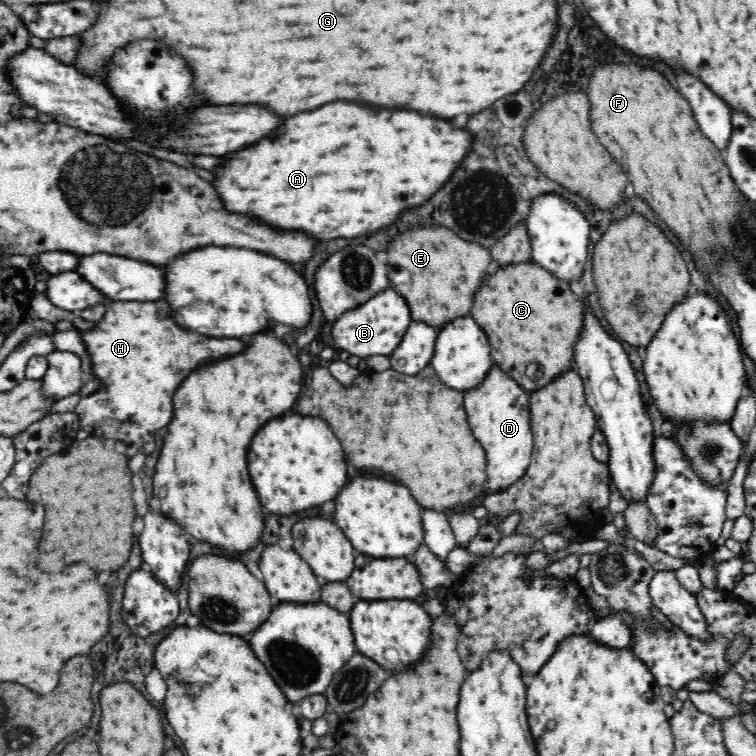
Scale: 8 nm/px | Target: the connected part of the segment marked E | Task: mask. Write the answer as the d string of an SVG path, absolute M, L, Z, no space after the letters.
M422 228L422 230L414 230L408 232L400 238L396 238L396 242L388 248L388 278L390 278L390 286L394 292L400 292L400 296L406 298L406 302L410 307L411 317L414 322L422 322L428 326L437 328L438 330L446 328L452 320L456 318L464 318L472 314L472 304L474 304L474 296L480 290L480 284L486 280L486 276L490 276L488 268L492 264L489 249L478 244L470 244L460 240L454 232L446 230L446 228Z

